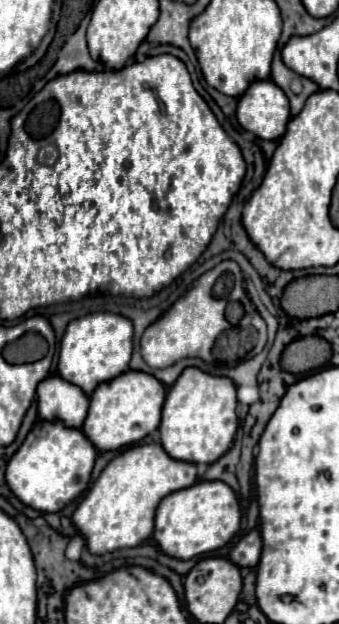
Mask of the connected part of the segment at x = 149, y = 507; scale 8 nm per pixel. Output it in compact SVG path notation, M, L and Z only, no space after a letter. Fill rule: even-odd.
M137 445L117 455L91 485L73 513L73 523L93 555L137 547L153 533L153 517L159 501L197 481L197 467L171 459L161 445Z

